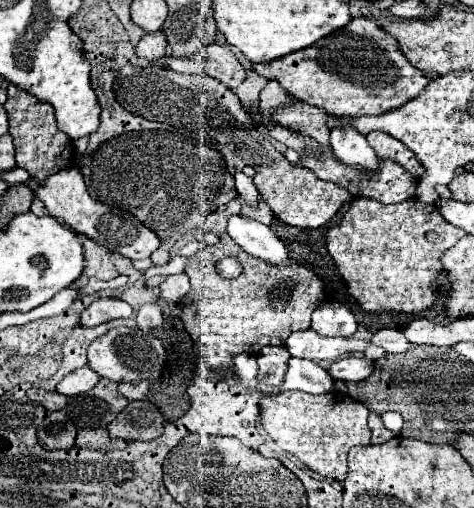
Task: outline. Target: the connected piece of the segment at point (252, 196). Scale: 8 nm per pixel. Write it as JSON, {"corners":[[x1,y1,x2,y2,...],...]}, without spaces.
{"corners":[[240,171,234,175,234,179,236,179,236,191,238,191,238,195,242,197,244,205,248,205,248,207,258,207,258,203,260,203,260,193,258,193,258,189,254,187,252,179,246,177,246,175,240,173]]}

